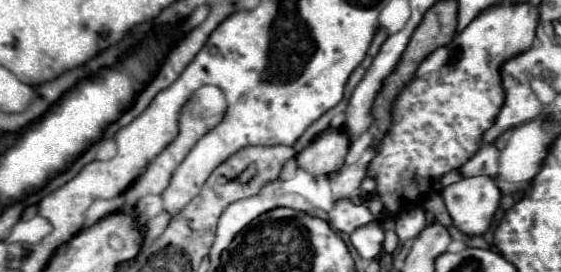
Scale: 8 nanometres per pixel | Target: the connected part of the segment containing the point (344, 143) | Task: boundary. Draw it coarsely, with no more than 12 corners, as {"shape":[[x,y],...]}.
{"shape":[[341,130],[323,132],[297,164],[313,176],[343,166],[349,140]]}

